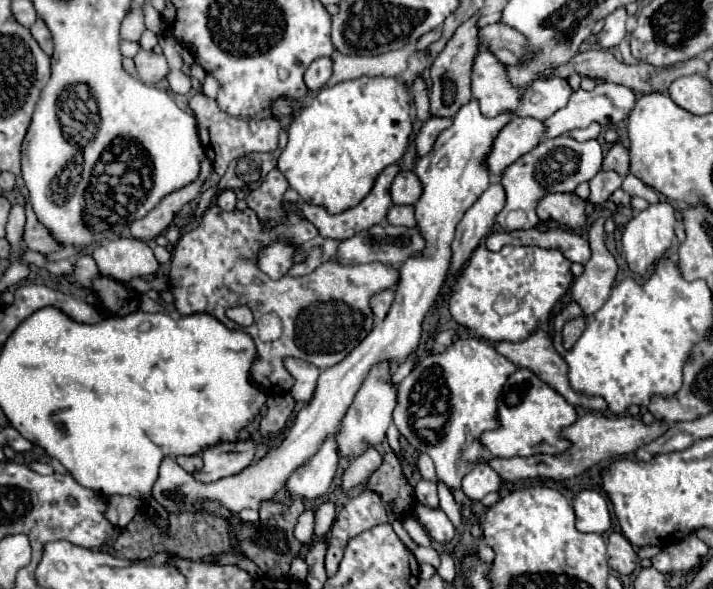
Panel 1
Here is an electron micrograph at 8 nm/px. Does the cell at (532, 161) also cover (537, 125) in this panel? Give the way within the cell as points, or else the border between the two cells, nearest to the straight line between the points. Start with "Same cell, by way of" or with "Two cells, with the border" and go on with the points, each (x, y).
Two cells, with the border (499, 178), (513, 162), (516, 162), (523, 154), (533, 150), (542, 139)

